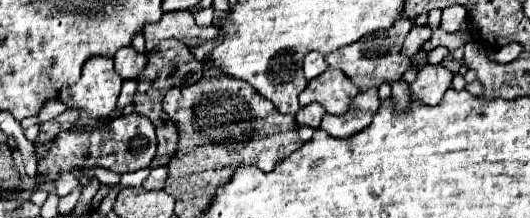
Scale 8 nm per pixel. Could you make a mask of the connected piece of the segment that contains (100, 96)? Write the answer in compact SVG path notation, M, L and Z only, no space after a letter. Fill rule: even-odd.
M92 57L84 63L80 81L60 89L60 101L72 109L84 109L92 119L104 119L110 117L116 109L120 85L122 85L122 77L114 71L114 61L110 57Z

